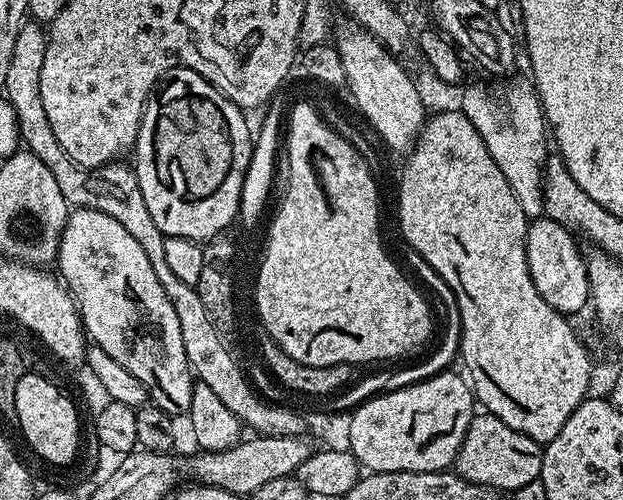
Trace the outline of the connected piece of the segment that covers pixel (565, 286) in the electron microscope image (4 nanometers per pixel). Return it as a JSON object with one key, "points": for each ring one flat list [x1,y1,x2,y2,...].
{"points":[[546,216,532,219,525,237,527,268,531,272,531,280,535,280,535,288,539,288,539,296,566,316,574,316,591,302,585,258,573,237,567,227]]}

